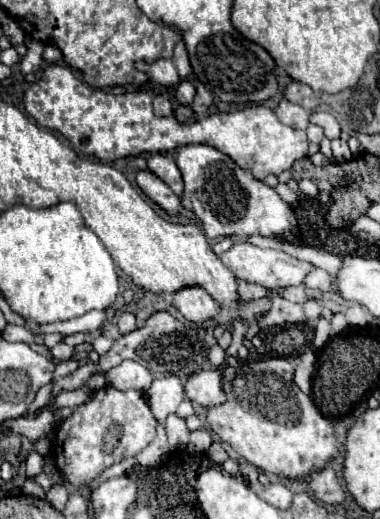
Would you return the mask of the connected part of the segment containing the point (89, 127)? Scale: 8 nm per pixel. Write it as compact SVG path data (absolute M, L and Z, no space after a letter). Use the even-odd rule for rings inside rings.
M50 64L44 70L42 78L26 90L24 106L26 106L26 112L38 122L38 126L60 132L62 136L66 136L72 142L72 146L76 150L80 150L88 156L96 156L100 162L114 162L118 158L140 156L144 152L150 152L150 154L170 152L170 150L184 146L184 144L208 144L208 146L214 146L220 152L228 154L240 168L250 170L254 174L254 178L264 180L268 174L278 176L280 172L288 170L296 160L304 158L308 152L306 132L282 124L276 118L274 110L270 110L270 108L252 106L252 108L244 108L244 110L234 112L210 114L208 118L192 122L192 124L180 124L174 116L168 116L168 118L154 116L152 98L145 91L126 92L126 94L116 96L116 94L108 94L101 89L90 88L66 64Z

